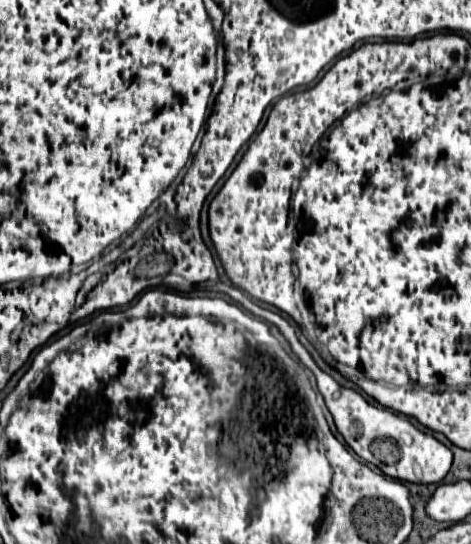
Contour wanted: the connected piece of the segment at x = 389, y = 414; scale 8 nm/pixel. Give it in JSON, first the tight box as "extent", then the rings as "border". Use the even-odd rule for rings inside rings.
{"extent":[240,291,452,483],"border":[[[240,291],[240,305],[246,307],[250,313],[258,315],[260,319],[274,323],[280,333],[290,341],[292,351],[298,355],[298,359],[314,373],[318,381],[318,391],[324,395],[326,407],[334,417],[336,429],[342,433],[344,441],[354,449],[354,453],[364,459],[366,463],[376,465],[384,475],[400,479],[400,481],[410,481],[410,483],[440,483],[446,473],[450,471],[452,465],[452,451],[436,441],[432,435],[422,433],[418,427],[414,427],[404,415],[398,415],[390,409],[384,407],[374,407],[370,405],[358,391],[342,387],[338,381],[334,381],[328,373],[324,373],[312,359],[312,355],[306,351],[306,347],[298,341],[295,328],[290,322],[275,310],[258,307],[244,291]]]}

